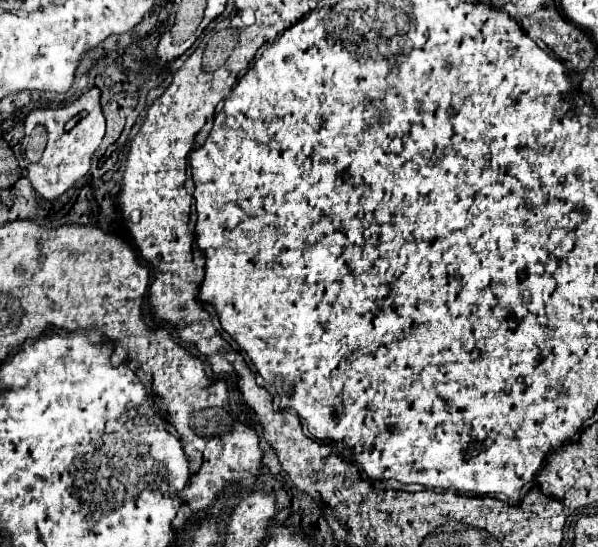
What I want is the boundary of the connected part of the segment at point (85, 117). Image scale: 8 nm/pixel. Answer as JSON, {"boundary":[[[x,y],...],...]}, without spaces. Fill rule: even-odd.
{"boundary":[[[93,87],[77,101],[73,101],[71,105],[63,105],[61,109],[33,109],[27,113],[25,133],[31,133],[37,123],[43,123],[49,133],[43,157],[37,163],[27,165],[27,177],[43,199],[57,199],[89,171],[89,161],[105,135],[105,117],[101,113],[99,97],[99,87]]]}

